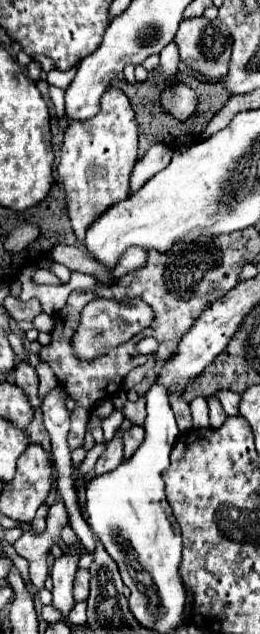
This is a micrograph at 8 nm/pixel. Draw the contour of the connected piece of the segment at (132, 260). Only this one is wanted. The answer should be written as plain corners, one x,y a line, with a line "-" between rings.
139,247
128,248
117,265
111,269
112,278
118,280
128,272
143,267
147,262
146,252

